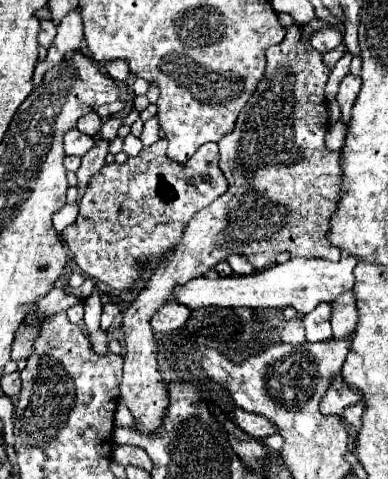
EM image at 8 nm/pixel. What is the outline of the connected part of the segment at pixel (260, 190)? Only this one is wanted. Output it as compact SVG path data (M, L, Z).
M314 17L310 23L292 23L286 29L286 37L282 43L272 45L266 51L266 71L264 77L258 83L258 89L250 97L250 101L244 105L236 127L232 133L222 137L218 143L220 147L220 169L224 177L228 179L228 191L220 195L212 205L196 213L192 221L188 223L188 229L184 231L184 237L180 239L180 245L168 257L164 257L150 279L146 281L144 289L138 293L138 297L132 301L132 305L124 311L124 341L126 341L126 355L124 355L124 377L120 383L120 401L130 409L134 415L134 425L138 431L152 435L162 425L162 417L166 417L168 409L168 395L164 391L164 383L160 377L160 351L156 347L156 339L150 329L150 317L156 313L160 305L172 299L172 289L176 283L186 283L194 277L202 277L208 269L212 269L216 263L226 261L228 255L240 253L244 255L256 271L272 267L276 257L284 251L288 251L292 257L318 257L328 261L338 261L342 257L340 249L332 247L328 241L328 229L332 213L336 211L338 199L340 199L340 153L332 153L324 145L324 137L328 133L328 109L326 109L326 97L324 87L330 75L330 67L322 63L322 53L316 51L310 45L310 37L324 29L328 21Z

